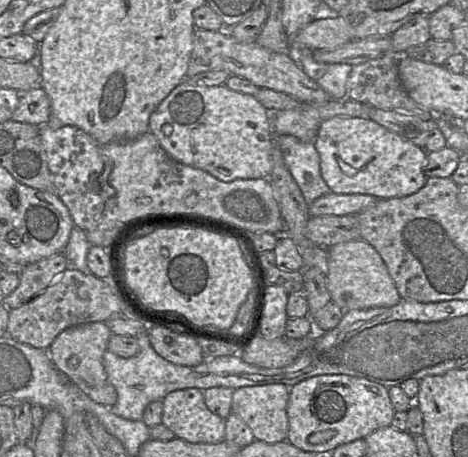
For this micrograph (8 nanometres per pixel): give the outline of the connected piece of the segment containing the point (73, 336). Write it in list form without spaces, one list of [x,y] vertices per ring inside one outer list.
[[[104,322],[72,326],[62,331],[48,349],[56,368],[74,382],[93,401],[111,408],[117,401],[117,392],[108,381],[103,356],[112,336]]]

